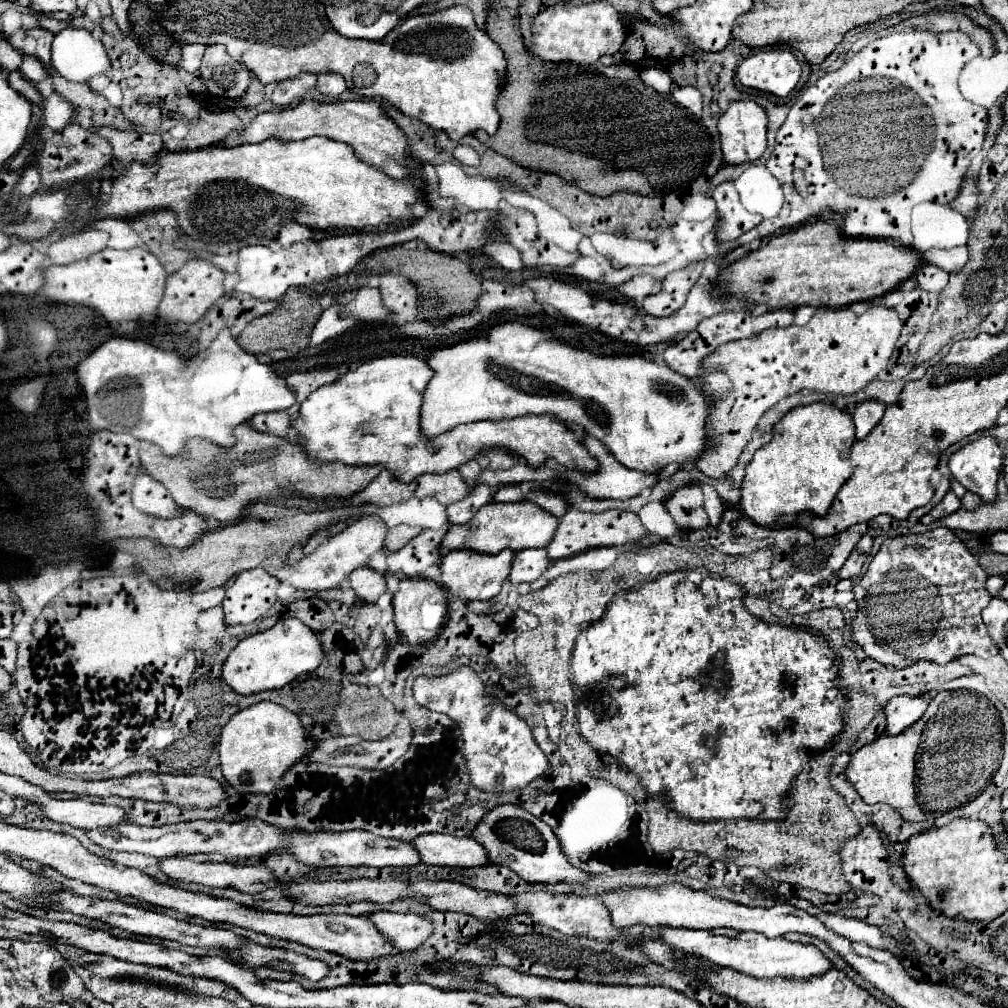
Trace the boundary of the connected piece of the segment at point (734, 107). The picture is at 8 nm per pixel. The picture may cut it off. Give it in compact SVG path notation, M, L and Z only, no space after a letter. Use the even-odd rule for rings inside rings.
M738 100L728 106L718 122L726 164L758 160L766 150L768 114L754 100Z

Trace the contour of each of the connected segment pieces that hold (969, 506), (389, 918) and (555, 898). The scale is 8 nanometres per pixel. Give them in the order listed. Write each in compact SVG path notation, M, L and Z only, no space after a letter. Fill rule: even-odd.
M966 492L964 494L964 498L960 500L960 504L962 504L962 508L964 510L970 510L970 512L976 512L978 510L978 506L982 504L982 500L980 500L980 496L978 494L974 494L974 492Z
M370 912L364 914L378 932L398 950L412 950L428 940L432 924L418 914L394 914L394 912Z
M520 892L516 894L516 910L522 912L532 924L550 926L560 930L566 936L586 936L596 940L616 940L620 936L620 928L612 926L610 914L606 912L602 902L594 902L592 896L576 896L576 894L548 894L548 892Z

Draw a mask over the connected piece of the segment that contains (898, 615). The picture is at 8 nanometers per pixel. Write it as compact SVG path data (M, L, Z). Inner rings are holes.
M936 528L924 534L888 538L872 558L860 584L854 586L852 580L840 580L836 590L852 590L858 602L852 640L860 644L870 658L882 662L884 666L904 668L904 664L914 664L914 660L946 664L962 654L976 654L980 658L998 654L998 646L990 640L980 616L992 600L992 594L986 590L986 580L988 574L982 570L978 560L970 556L960 538L948 528Z

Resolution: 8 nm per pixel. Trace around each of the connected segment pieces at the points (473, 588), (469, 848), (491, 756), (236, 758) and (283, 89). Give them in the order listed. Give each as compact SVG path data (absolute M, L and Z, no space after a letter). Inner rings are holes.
M452 550L442 556L442 584L450 594L462 600L492 600L502 590L502 584L510 576L510 568L514 562L514 550L502 550L498 554L482 554L476 550Z
M418 834L408 842L420 856L422 864L434 866L480 866L486 864L486 852L476 840L456 838L450 834Z
M460 666L446 676L418 676L412 684L414 700L436 712L448 714L458 722L464 738L464 756L470 768L472 784L480 790L514 790L524 788L536 776L542 776L550 766L548 758L536 744L528 724L508 710L498 696L486 696L482 678L470 668Z
M258 702L236 712L220 734L220 766L226 782L238 792L272 792L282 774L302 760L310 742L300 720L286 708L274 702Z
M302 74L294 80L284 80L276 86L272 94L272 102L280 108L288 108L290 104L298 104L302 96L316 86L316 76L314 74Z

